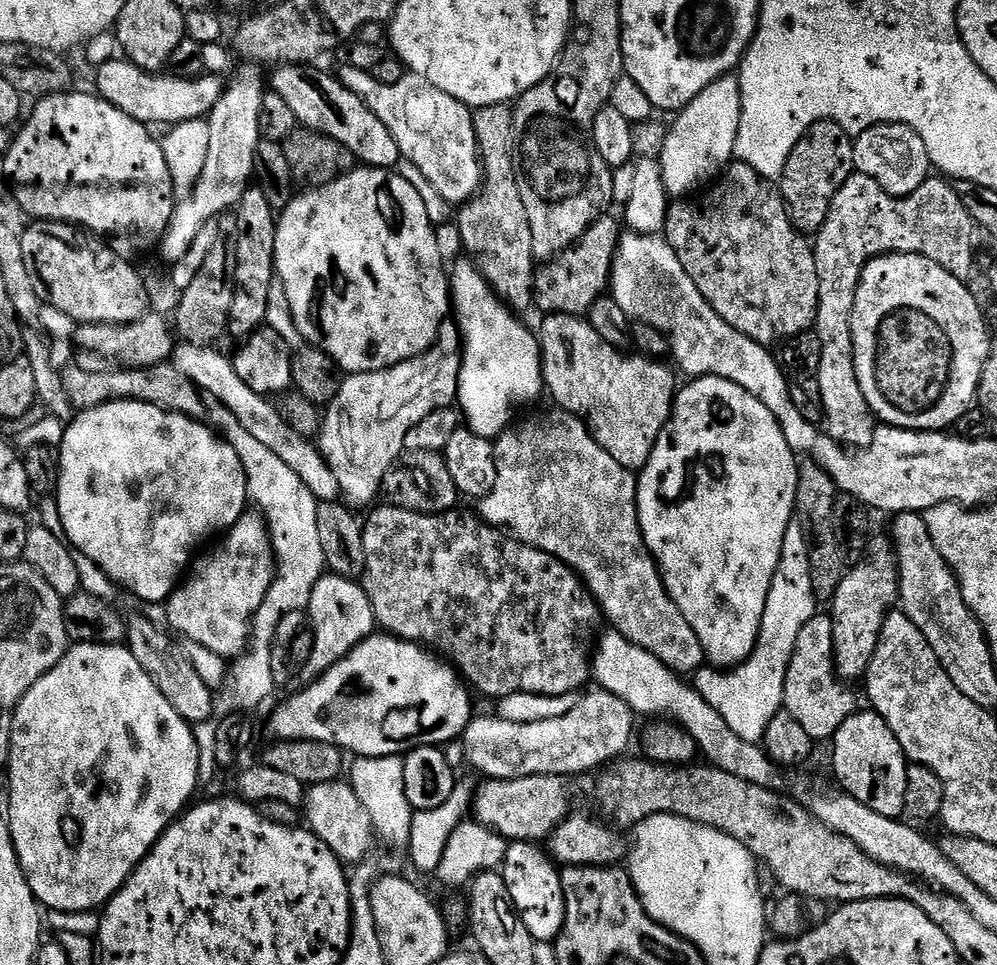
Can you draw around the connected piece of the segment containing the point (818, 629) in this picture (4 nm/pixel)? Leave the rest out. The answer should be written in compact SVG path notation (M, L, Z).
M828 614L814 615L806 626L802 626L798 642L794 642L794 654L786 670L784 708L798 718L798 723L806 729L806 734L810 734L813 742L828 742L835 736L838 726L858 710L856 696L848 688L851 687L836 675L832 617Z

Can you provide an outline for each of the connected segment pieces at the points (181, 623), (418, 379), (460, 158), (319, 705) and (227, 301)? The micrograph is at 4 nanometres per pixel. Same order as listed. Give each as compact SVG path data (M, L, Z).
M256 510L245 511L244 516L234 522L234 526L228 529L221 540L224 541L217 548L210 549L205 556L197 555L191 561L190 571L166 601L166 620L185 636L185 641L206 646L206 650L214 650L214 654L219 656L235 658L246 651L252 634L252 619L263 606L266 594L276 578L276 553L272 550L268 524Z
M448 318L440 327L435 344L422 355L386 370L353 372L341 379L338 394L327 404L323 413L318 447L330 470L334 470L334 478L338 478L341 493L345 497L349 496L347 499L353 505L371 505L371 500L381 495L386 474L405 451L406 434L410 434L413 426L422 422L426 414L439 408L453 407L457 403L456 392L460 388L460 366L463 363L460 328L455 319Z
M347 66L341 69L341 72L338 72L338 78L346 86L346 90L358 94L366 102L366 106L370 106L370 110L378 114L382 126L386 126L394 142L398 142L401 157L414 162L414 166L422 170L426 182L430 182L430 186L434 186L434 190L438 190L438 194L442 194L446 202L459 206L480 191L484 169L480 166L480 151L474 134L473 109L458 102L458 98L450 98L450 94L442 94L442 90L430 86L430 82L426 82L426 78L421 76L405 74L402 82L394 82L394 86L382 86L382 83L373 78L371 72L363 72Z
M373 634L367 636L350 654L346 654L344 660L339 660L326 674L322 674L313 684L301 687L301 692L296 692L289 698L285 704L280 704L272 712L272 721L268 728L273 732L276 740L313 740L314 742L330 742L336 748L345 753L362 756L399 756L407 753L409 749L419 748L421 746L447 746L453 742L459 741L464 735L464 730L474 717L472 711L472 700L468 697L470 688L462 679L459 671L451 663L437 658L427 647L410 640L401 640L398 636L391 634Z
M224 214L220 216L217 219L216 222L216 236L214 238L214 244L211 246L211 250L209 253L206 254L206 259L204 262L202 262L202 267L200 270L198 270L198 273L195 274L194 279L192 282L190 282L190 285L184 288L181 291L180 296L182 298L178 302L178 306L176 308L176 324L174 320L174 328L177 332L177 335L188 344L194 344L194 345L202 345L204 347L213 345L214 343L217 343L216 341L222 334L225 335L225 332L227 331L228 327L228 321L229 321L229 312L230 312L230 306L233 305L233 298L234 298L234 290L236 289L236 278L237 278L237 242L238 242L238 226L237 226L237 220L235 218L235 215L232 214Z

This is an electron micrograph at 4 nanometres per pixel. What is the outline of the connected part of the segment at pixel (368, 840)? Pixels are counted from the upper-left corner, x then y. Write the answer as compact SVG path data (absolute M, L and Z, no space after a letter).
M339 779L311 785L302 808L306 813L307 827L322 842L326 842L326 846L330 846L340 861L356 866L373 855L372 847L378 844L376 827L370 822L370 814L366 814L366 806L358 802L358 794L354 794L351 783Z

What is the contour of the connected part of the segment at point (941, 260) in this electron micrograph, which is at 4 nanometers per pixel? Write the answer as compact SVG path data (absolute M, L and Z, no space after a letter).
M856 172L840 188L837 188L830 202L830 214L826 214L826 222L814 236L814 251L818 266L818 298L820 299L814 331L816 337L822 342L822 358L816 375L820 391L820 407L824 410L828 435L852 450L869 448L872 441L876 439L878 427L878 421L862 394L862 386L858 386L852 353L852 311L862 270L875 256L887 256L890 252L905 252L930 258L962 281L969 279L968 275L976 264L977 226L970 218L955 187L947 179L939 179L929 178L909 196L892 196L886 190L882 190L882 186L874 182L874 178L866 178L866 174Z

